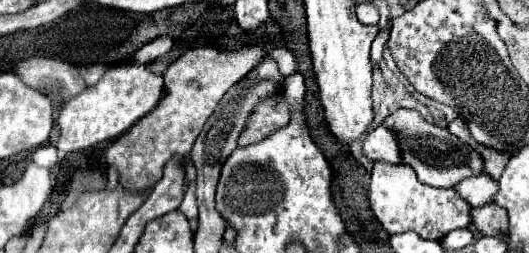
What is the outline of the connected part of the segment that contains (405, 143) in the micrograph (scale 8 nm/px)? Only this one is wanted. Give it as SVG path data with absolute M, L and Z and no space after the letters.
M399 108L393 114L387 114L381 124L387 126L391 132L395 132L401 150L401 164L411 166L423 184L437 188L451 188L455 186L455 182L483 172L481 156L471 146L463 144L447 128L425 122L417 110Z

